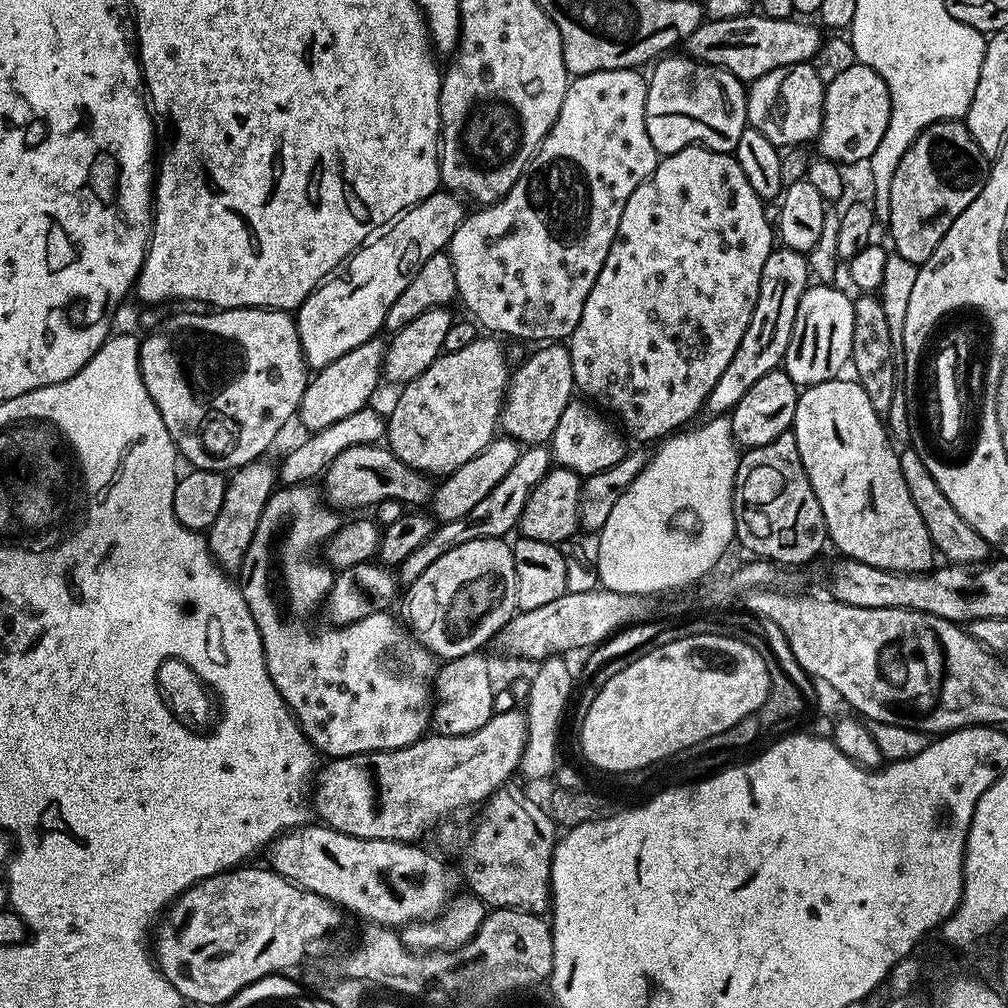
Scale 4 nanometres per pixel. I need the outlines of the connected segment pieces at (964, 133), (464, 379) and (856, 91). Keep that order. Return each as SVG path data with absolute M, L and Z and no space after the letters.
M963 119L943 120L924 128L898 162L898 170L894 170L894 178L890 182L890 214L886 227L892 235L891 247L894 252L917 266L927 262L930 254L934 254L938 242L942 242L946 230L950 230L954 218L958 218L958 214L962 214L962 210L966 210L966 206L970 206L970 202L982 194L989 167L989 157L982 154Z
M477 338L474 342L470 342L470 346L465 346L463 350L444 352L431 366L426 370L422 370L422 374L418 374L418 378L414 378L410 383L403 385L399 389L400 397L397 398L396 405L392 408L392 413L387 413L386 416L386 447L399 460L406 462L406 466L410 466L419 472L427 472L433 478L443 478L448 473L458 470L458 466L463 466L466 462L470 462L470 458L474 458L477 454L483 452L484 447L497 435L500 423L500 410L504 407L504 393L508 391L510 383L510 368L507 368L508 360L504 357L504 348L499 344L501 341L496 338L488 339L492 340Z
M854 63L824 89L824 121L818 144L824 148L844 148L845 165L866 162L878 150L882 134L886 134L891 109L890 90L883 78L870 66Z

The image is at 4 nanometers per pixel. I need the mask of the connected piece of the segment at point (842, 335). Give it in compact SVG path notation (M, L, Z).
M813 283L798 302L790 346L786 346L782 365L782 371L797 386L837 379L843 373L840 371L849 367L854 342L853 297L836 287L832 284Z

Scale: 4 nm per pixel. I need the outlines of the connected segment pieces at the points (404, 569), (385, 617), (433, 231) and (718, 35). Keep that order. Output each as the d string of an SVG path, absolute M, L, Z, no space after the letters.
M525 447L521 451L514 470L510 470L510 474L506 474L506 478L502 478L502 482L498 482L498 486L494 486L494 490L490 490L490 494L486 494L486 498L482 498L482 502L478 502L474 510L462 514L462 518L445 520L435 525L430 538L426 538L426 542L422 542L418 550L414 550L400 563L398 566L399 579L405 585L413 584L422 574L422 570L427 570L431 564L438 562L438 558L442 558L446 550L454 550L454 546L462 546L462 542L474 542L478 538L507 537L509 535L507 532L511 528L513 531L519 525L520 511L524 508L532 487L550 471L553 464L553 455L547 447Z
M311 483L306 484L290 484L287 486L277 487L276 491L273 492L272 497L266 502L266 510L262 510L262 518L258 518L258 530L254 530L254 538L250 542L250 550L246 554L246 558L244 559L244 567L242 569L242 577L244 576L244 580L242 579L242 583L240 584L240 592L246 598L246 606L250 606L250 614L254 614L254 622L258 626L258 634L262 638L262 646L264 647L264 657L266 658L266 670L270 674L270 678L274 682L274 686L278 690L278 694L282 694L282 698L286 702L286 706L288 707L289 712L292 713L293 716L296 717L297 722L300 724L300 728L306 734L306 738L310 741L312 745L317 750L317 753L323 754L325 752L325 757L335 758L338 756L357 756L358 754L362 754L363 752L385 752L386 750L394 750L395 748L405 748L406 746L410 746L415 740L421 739L429 731L430 721L432 719L432 709L434 707L434 681L436 678L436 673L438 671L438 660L437 657L433 656L428 649L423 648L421 644L413 643L411 645L412 649L409 650L408 653L405 654L404 657L400 657L400 647L404 644L404 632L405 629L402 627L400 629L400 624L398 621L392 617L393 613L391 611L387 612L379 612L378 614L370 614L366 618L362 618L358 622L354 622L353 624L341 624L339 626L323 626L324 628L315 628L312 625L312 619L315 618L316 612L321 611L322 605L327 597L328 591L332 589L332 582L334 579L333 569L329 568L327 563L321 562L320 564L316 561L316 547L319 546L320 540L322 542L327 542L331 540L332 535L334 535L337 530L340 529L340 525L342 523L341 513L337 511L337 509L333 508L331 504L327 503L325 497L322 495L321 489L319 487L313 486Z
M447 190L436 191L421 204L400 213L375 238L361 244L344 261L342 270L329 276L301 302L295 309L294 319L309 369L324 368L334 362L334 358L342 358L342 354L373 339L379 333L376 331L384 328L390 306L398 294L410 286L412 276L424 265L426 258L447 249L454 230L464 221L466 208L463 206L461 197Z
M745 14L738 18L705 19L703 24L683 41L682 48L693 60L725 68L742 82L751 82L770 74L778 66L794 66L815 61L820 52L821 29L815 23L803 24L803 19L775 20L763 14Z

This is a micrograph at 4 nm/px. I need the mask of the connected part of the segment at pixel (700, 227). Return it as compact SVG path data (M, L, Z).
M699 146L683 148L665 155L657 163L649 180L642 182L642 186L638 186L638 190L630 194L630 202L626 202L626 210L622 210L610 254L606 254L606 262L602 262L602 270L598 270L598 278L586 298L586 306L582 306L582 318L578 318L578 326L573 330L566 347L570 354L576 388L584 391L584 396L605 413L613 412L624 423L623 431L628 431L634 439L660 442L683 429L689 423L687 420L699 408L703 409L707 405L708 396L714 390L714 382L718 382L718 378L722 378L722 370L730 366L734 350L738 350L742 334L746 334L746 326L750 326L750 318L758 302L762 266L766 266L766 258L774 247L774 228L770 223L770 216L764 213L764 208L765 201L754 194L754 186L750 186L746 174L742 174L742 166L735 155L712 152Z

